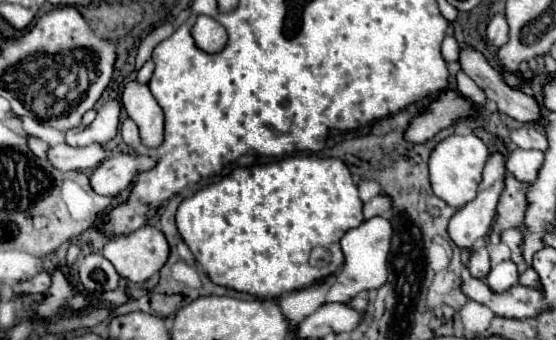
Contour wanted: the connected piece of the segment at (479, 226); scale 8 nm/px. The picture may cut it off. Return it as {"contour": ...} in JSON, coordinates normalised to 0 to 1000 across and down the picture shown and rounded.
{"contour":[[[890,444],[879,456],[876,479],[872,479],[872,497],[869,497],[869,532],[862,538],[862,562],[858,562],[858,579],[844,597],[836,597],[829,615],[822,615],[822,626],[811,638],[808,650],[808,697],[815,703],[818,721],[826,726],[851,726],[865,697],[876,691],[883,656],[887,656],[887,638],[890,638],[890,609],[894,609],[894,591],[908,556],[908,456]]]}

